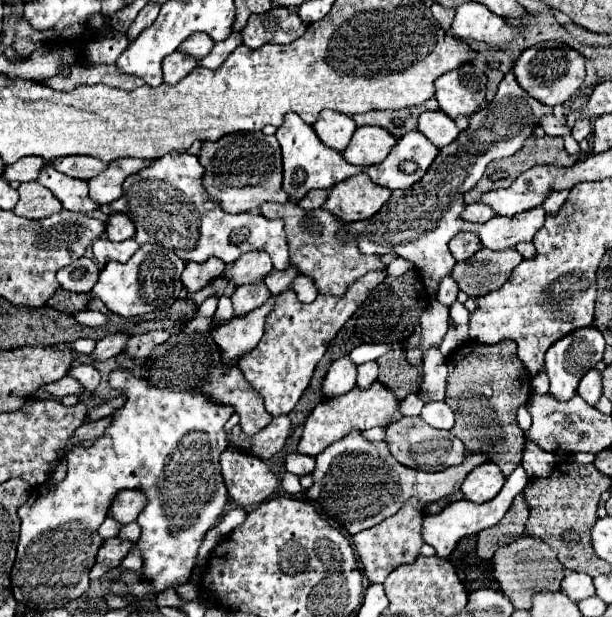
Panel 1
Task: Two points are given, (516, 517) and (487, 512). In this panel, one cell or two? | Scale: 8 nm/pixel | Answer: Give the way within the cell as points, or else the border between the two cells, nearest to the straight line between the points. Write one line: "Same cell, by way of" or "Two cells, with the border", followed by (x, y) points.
Two cells, with the border (477, 534), (484, 531), (484, 529), (495, 527), (512, 506), (514, 497), (518, 493), (523, 492)

